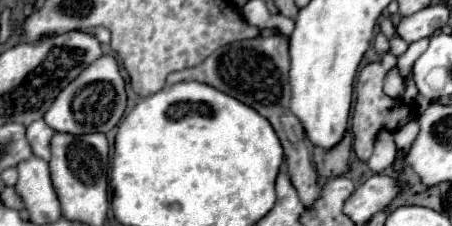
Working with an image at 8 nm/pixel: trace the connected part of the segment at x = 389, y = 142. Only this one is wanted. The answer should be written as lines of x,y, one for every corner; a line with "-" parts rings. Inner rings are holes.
381,131
375,141
375,151
373,151
371,159
367,161
367,165
373,173
383,173
387,167
391,167
393,155
395,155
393,135
389,131

